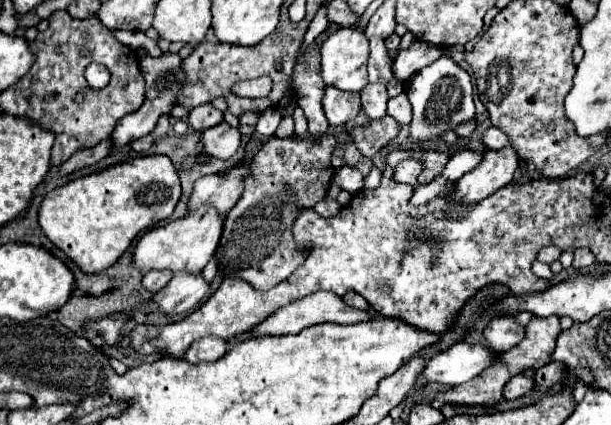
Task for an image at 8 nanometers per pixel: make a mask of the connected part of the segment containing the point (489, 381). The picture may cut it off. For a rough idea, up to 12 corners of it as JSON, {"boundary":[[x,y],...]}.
{"boundary":[[532,317],[516,347],[472,381],[438,391],[434,409],[494,405],[526,367],[550,363],[560,321]]}

